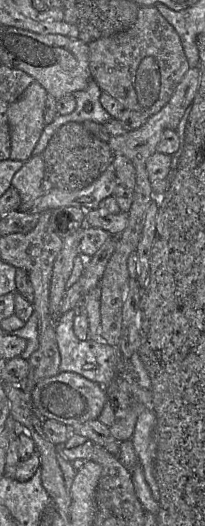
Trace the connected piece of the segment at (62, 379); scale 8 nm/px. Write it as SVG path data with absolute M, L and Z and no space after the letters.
M60 372L56 376L39 380L29 391L33 407L46 419L55 420L68 427L97 420L108 403L105 388L73 372Z

